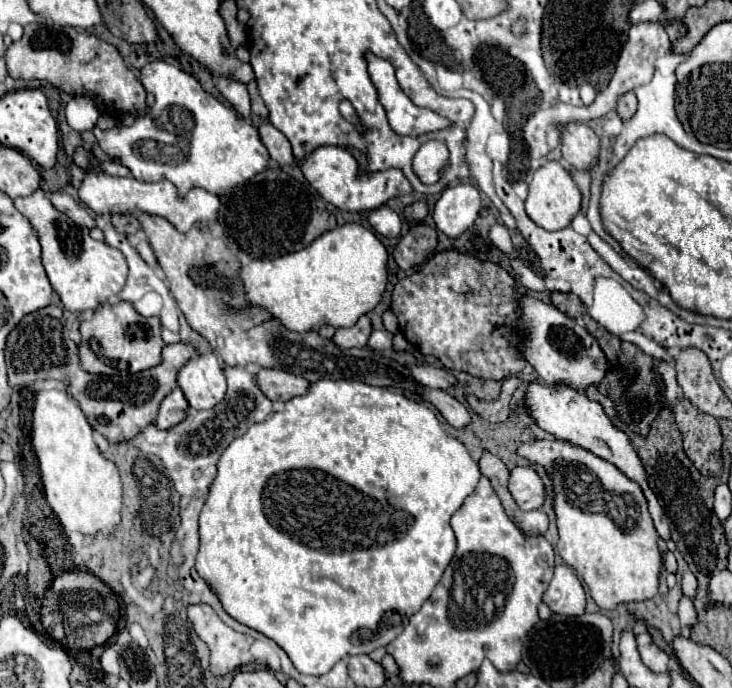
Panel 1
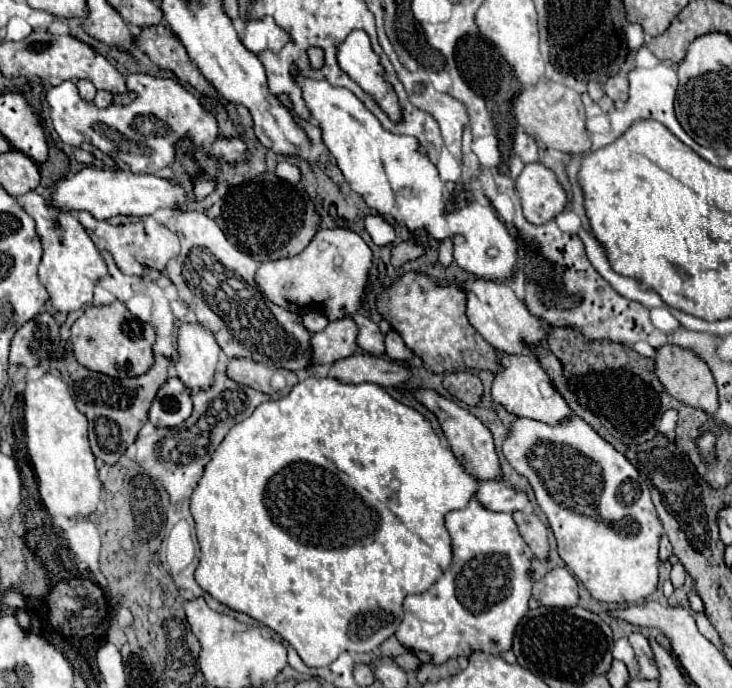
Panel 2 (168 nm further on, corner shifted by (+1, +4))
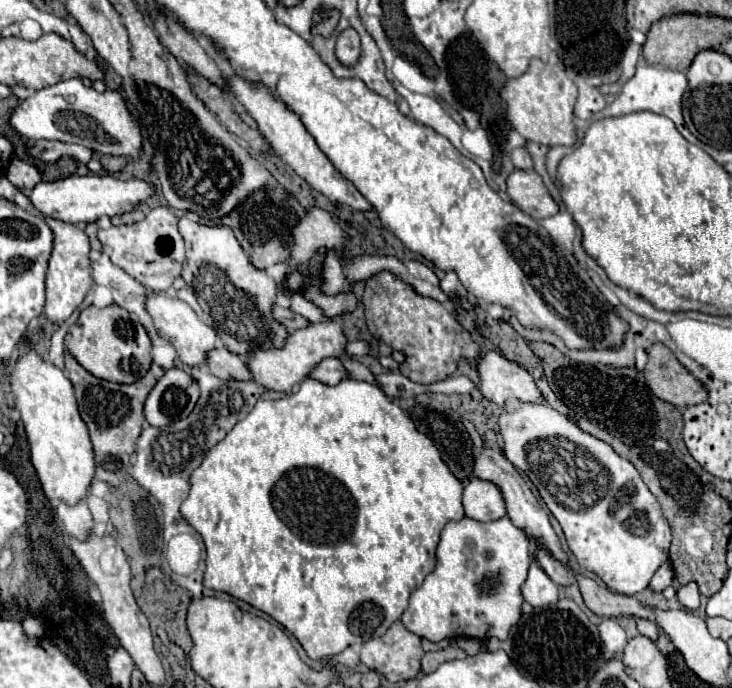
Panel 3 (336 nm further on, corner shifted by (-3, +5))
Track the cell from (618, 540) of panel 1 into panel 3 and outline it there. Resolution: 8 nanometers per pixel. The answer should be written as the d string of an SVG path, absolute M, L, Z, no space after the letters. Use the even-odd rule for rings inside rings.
M522 404L514 412L502 412L498 424L504 438L504 456L518 470L526 472L526 476L538 488L548 510L560 522L566 544L576 556L580 568L594 572L612 592L618 594L634 596L648 588L658 566L668 560L670 526L660 512L656 498L642 482L640 472L626 458L618 456L610 444L584 432L572 420L568 420L568 416L560 414L548 404Z

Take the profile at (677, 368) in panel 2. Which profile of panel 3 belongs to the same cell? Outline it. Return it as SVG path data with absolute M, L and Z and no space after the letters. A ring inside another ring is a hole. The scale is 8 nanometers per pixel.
M654 344L648 350L648 364L644 368L648 388L674 406L692 406L708 400L708 390L696 376L692 376L678 360L672 350L664 344Z

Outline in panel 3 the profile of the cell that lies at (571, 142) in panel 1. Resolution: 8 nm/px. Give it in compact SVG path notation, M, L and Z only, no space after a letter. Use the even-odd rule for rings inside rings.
M532 60L530 70L514 80L508 80L500 92L506 100L506 114L510 124L530 142L544 146L574 146L574 104L578 98L576 84L564 74L562 68Z

